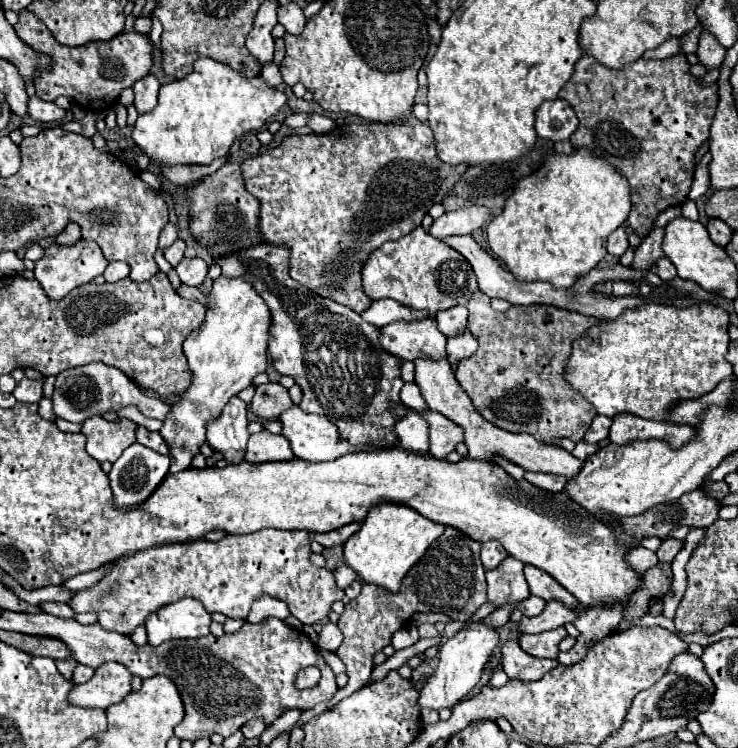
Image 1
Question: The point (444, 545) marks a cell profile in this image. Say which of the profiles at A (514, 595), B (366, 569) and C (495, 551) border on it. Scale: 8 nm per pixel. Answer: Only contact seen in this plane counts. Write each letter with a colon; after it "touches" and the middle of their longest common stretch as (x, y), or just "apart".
A: touches (486, 586)
B: touches (407, 572)
C: touches (480, 558)

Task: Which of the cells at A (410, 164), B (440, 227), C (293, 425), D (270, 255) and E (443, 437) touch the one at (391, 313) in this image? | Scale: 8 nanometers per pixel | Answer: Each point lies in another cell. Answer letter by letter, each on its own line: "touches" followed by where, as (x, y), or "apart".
A: touches (367, 308)
B: apart
C: apart
D: touches (369, 323)
E: apart

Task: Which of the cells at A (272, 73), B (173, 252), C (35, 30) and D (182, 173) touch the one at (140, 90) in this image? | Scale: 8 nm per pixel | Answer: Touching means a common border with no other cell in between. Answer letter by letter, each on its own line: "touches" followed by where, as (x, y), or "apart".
A: apart
B: apart
C: touches (139, 79)
D: apart

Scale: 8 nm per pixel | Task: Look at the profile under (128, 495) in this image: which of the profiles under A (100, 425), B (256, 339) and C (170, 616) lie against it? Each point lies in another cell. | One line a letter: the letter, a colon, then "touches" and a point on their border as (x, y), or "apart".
A: touches (123, 451)
B: touches (170, 463)
C: apart

